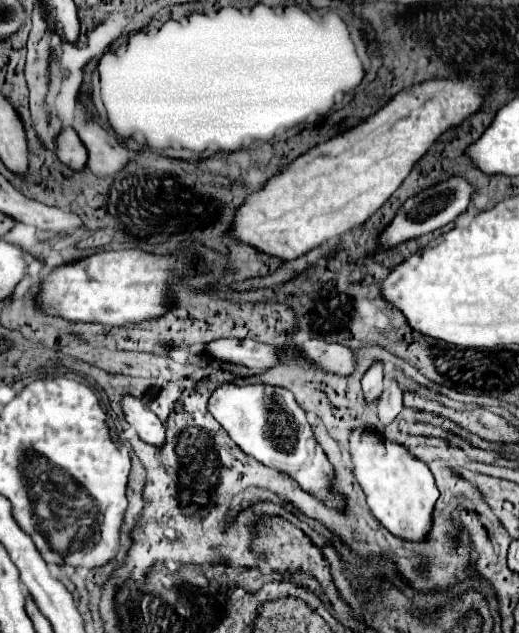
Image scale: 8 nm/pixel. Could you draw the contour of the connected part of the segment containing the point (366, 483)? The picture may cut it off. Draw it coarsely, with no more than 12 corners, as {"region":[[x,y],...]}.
{"region":[[371,431],[349,441],[379,523],[423,543],[439,499],[429,467]]}

